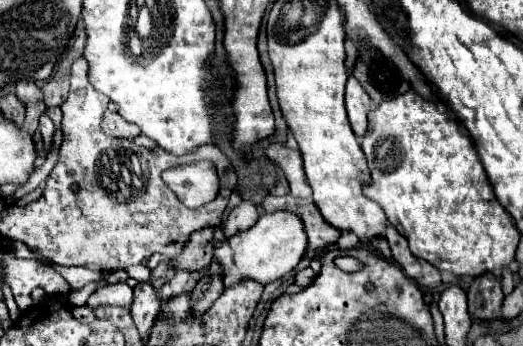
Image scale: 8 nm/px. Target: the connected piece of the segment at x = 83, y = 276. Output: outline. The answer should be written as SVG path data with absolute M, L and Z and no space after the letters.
M47 264L47 266L51 266L57 274L61 274L69 282L69 286L73 290L75 288L83 288L89 282L103 280L103 274L93 272L93 270L87 270L87 268L65 268L65 266L57 266L57 264Z

